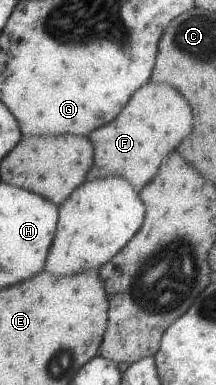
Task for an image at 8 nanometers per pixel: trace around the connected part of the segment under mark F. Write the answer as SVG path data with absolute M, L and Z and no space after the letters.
M145 83L134 91L110 123L88 133L94 159L86 173L86 181L102 179L102 175L120 175L138 193L154 177L162 159L190 133L192 122L191 107L178 90L165 83Z

